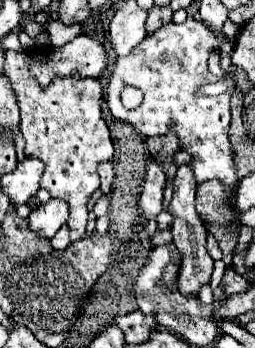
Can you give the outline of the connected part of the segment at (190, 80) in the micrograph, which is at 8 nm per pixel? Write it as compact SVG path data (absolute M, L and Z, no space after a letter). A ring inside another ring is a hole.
M187 18L183 24L165 24L163 28L149 34L125 58L117 58L107 88L107 104L117 120L129 122L143 136L159 136L173 130L181 140L181 148L193 156L193 162L189 166L193 168L197 182L219 178L225 184L225 188L231 190L231 186L237 182L229 144L229 100L235 92L235 82L231 76L225 76L223 80L231 84L231 88L225 94L199 94L199 90L205 84L219 80L209 72L207 60L215 50L221 50L223 44L225 38L209 30L199 20ZM125 86L137 86L143 90L143 102L139 108L123 108L119 94Z

